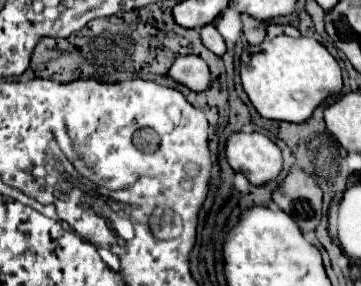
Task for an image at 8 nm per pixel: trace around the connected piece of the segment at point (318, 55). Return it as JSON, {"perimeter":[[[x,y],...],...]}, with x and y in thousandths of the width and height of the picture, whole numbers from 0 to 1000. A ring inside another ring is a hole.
{"perimeter":[[[767,126],[717,161],[684,161],[668,189],[662,259],[706,385],[729,413],[773,427],[845,427],[900,343],[934,336],[950,315],[934,210],[878,140],[845,126]]]}

